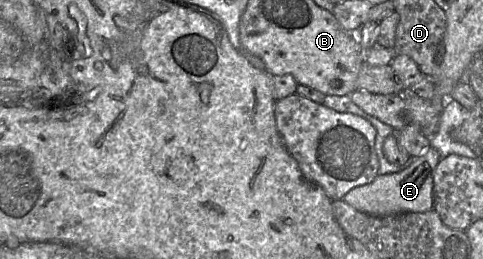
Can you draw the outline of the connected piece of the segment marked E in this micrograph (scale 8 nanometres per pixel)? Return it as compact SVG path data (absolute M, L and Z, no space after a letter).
M429 147L402 171L377 175L372 182L351 189L342 199L356 210L376 217L429 211L433 209L433 172L440 160L439 152Z

